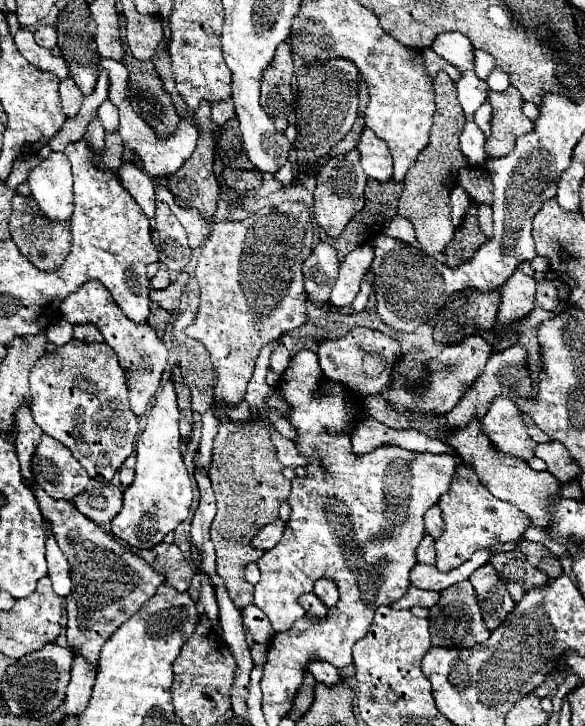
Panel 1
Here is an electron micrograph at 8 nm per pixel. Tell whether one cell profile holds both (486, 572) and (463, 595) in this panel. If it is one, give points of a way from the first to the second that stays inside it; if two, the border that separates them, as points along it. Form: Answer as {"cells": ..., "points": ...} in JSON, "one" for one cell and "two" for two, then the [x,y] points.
{"cells":"two","points":[[469,580],[475,590],[485,625],[491,632]]}

